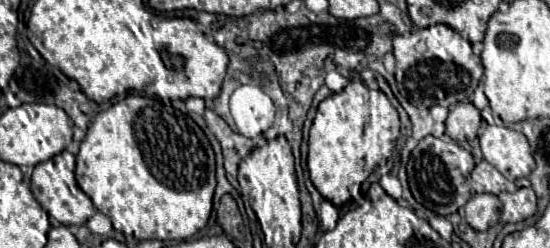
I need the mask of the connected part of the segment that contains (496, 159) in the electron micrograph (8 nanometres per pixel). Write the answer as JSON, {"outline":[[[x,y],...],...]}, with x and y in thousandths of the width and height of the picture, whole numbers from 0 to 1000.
{"outline":[[[887,504],[873,544],[873,601],[880,641],[927,730],[960,714],[971,681],[960,560],[945,528]]]}

